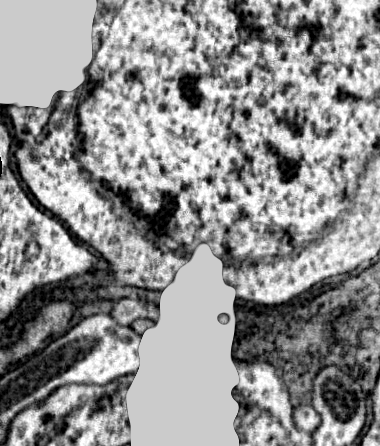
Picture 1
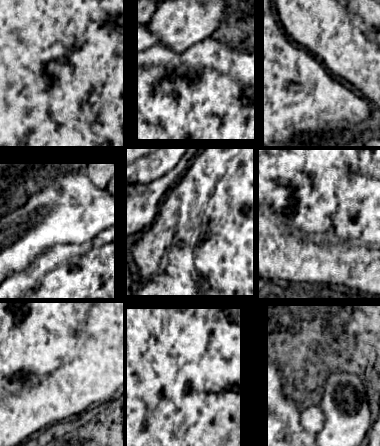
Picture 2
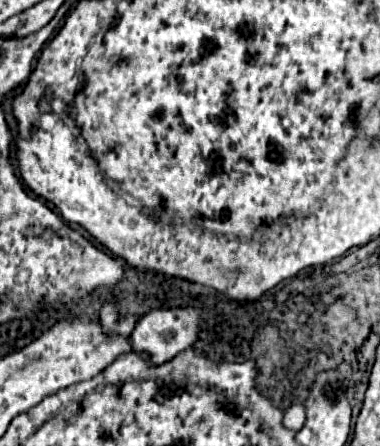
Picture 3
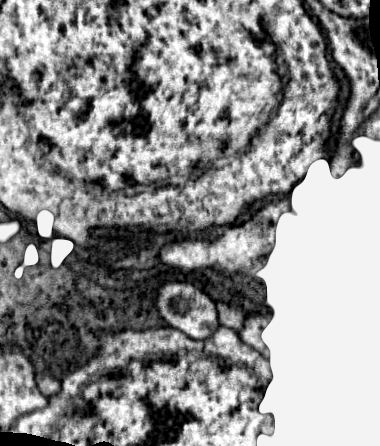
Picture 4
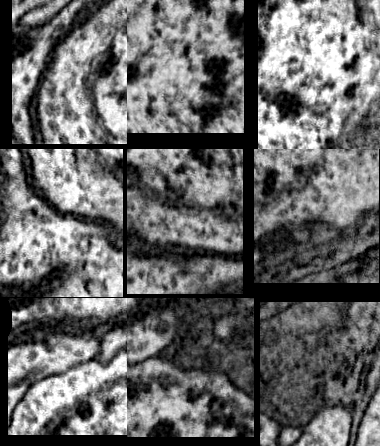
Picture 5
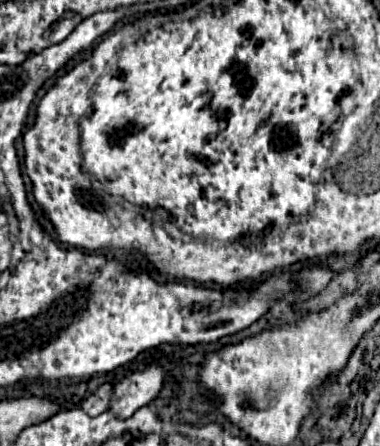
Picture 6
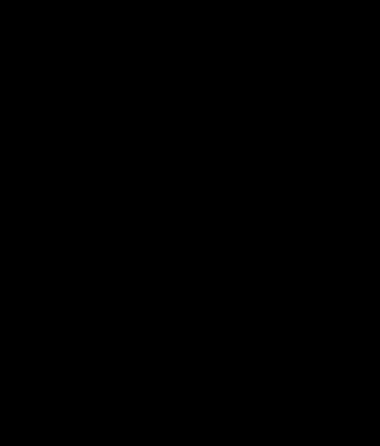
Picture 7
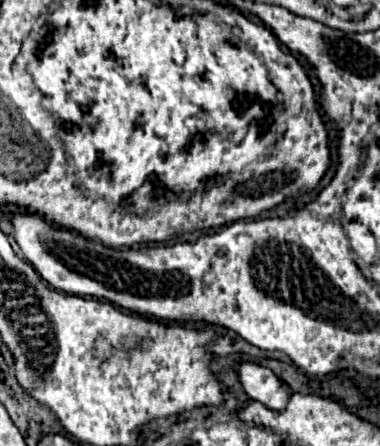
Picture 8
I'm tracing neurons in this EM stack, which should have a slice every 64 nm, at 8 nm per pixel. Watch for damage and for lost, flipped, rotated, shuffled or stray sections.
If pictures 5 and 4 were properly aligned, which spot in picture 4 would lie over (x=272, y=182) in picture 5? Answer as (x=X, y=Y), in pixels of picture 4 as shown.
(x=80, y=159)

